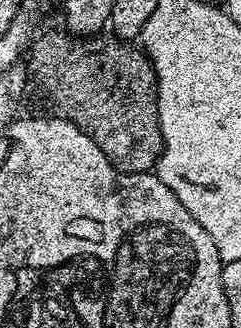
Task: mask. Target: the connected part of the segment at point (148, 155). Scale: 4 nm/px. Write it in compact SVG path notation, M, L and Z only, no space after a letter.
M48 31L44 36L37 38L31 44L30 54L27 56L26 64L30 72L31 82L40 86L40 91L57 107L59 114L65 119L69 119L74 125L78 125L78 129L82 129L82 133L86 133L94 141L94 145L98 145L98 149L102 149L102 153L106 153L106 157L120 171L126 171L130 175L142 175L151 172L156 164L160 161L160 154L164 152L164 138L162 137L162 129L160 128L160 118L158 117L158 93L156 92L156 68L153 67L151 59L139 46L133 45L128 41L121 41L115 37L107 37L108 39L100 39L104 37L84 37L79 41L74 41L73 36L68 33L64 35L55 35L54 32Z

